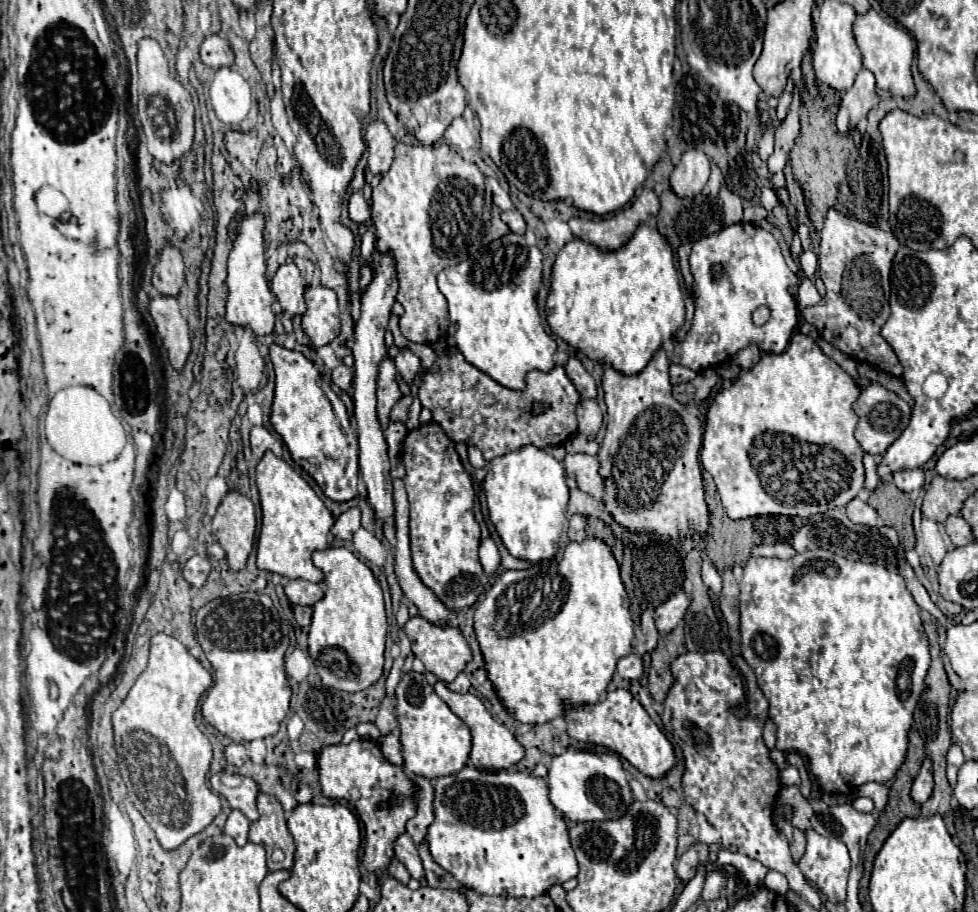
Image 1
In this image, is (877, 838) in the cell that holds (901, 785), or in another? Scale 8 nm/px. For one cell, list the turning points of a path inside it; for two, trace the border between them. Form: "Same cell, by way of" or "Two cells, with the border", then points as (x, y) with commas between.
Same cell, by way of (891, 812)

